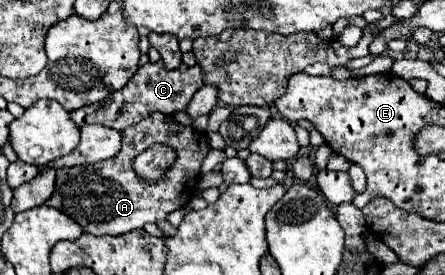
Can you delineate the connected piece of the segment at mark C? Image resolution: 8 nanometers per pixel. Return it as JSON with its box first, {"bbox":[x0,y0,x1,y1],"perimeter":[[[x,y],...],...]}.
{"bbox":[70,61,204,131],"perimeter":[[[162,61],[146,63],[140,67],[140,71],[136,73],[136,79],[132,79],[132,83],[128,83],[128,87],[114,91],[102,103],[92,103],[88,107],[80,107],[78,111],[72,111],[70,117],[78,127],[90,125],[90,123],[100,123],[100,125],[112,127],[116,131],[124,131],[126,127],[140,123],[140,119],[146,119],[154,111],[164,111],[166,115],[172,115],[176,111],[186,111],[192,95],[202,85],[204,85],[204,71],[198,65],[194,65],[194,67],[180,65],[178,69],[166,69]]]}

